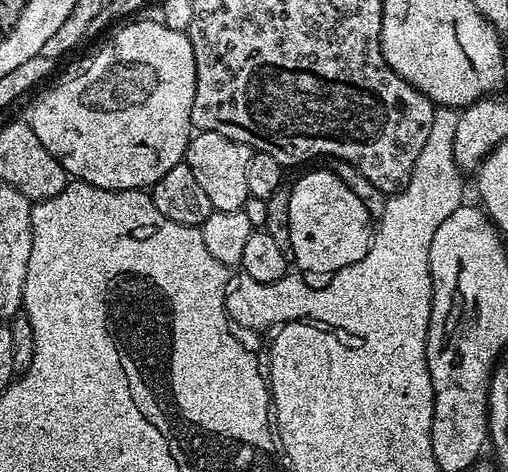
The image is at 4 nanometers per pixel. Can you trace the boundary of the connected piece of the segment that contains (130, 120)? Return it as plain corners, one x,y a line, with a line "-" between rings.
129,20
118,25
112,31
113,38
109,38
78,70
73,70
70,74
65,74
37,103
33,106
33,115
27,118
30,126
33,127
35,136
39,136
39,144
55,156
55,160
66,172
70,179
78,182
90,182
93,186
98,186
104,190
145,190
155,185
175,164
179,164
185,157
185,149
189,146
191,137
191,104
195,96
195,80
197,79
197,69
195,68
195,56
193,55
193,45
189,43
188,33
167,28
160,20
154,22
137,22
141,20

